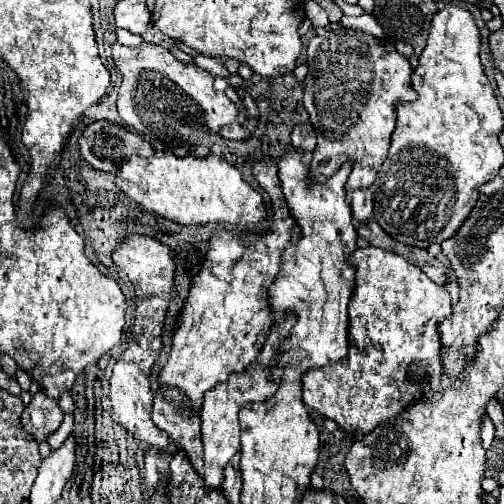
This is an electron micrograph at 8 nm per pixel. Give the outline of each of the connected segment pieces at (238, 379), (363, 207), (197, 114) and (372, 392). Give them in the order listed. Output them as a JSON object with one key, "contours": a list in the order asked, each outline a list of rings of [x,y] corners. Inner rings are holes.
{"contours":[[[[257,359],[253,367],[247,367],[247,371],[241,371],[233,377],[229,377],[225,383],[217,383],[211,391],[205,393],[203,407],[201,407],[201,435],[203,435],[203,447],[205,447],[205,465],[203,465],[203,481],[205,489],[219,487],[223,483],[223,469],[229,463],[229,459],[239,451],[239,419],[237,413],[241,407],[253,401],[267,401],[277,391],[277,385],[269,381],[267,363],[269,359]]],[[[357,189],[351,193],[351,215],[357,223],[369,221],[373,213],[373,195],[369,189]]],[[[113,43],[111,51],[115,67],[123,75],[117,99],[119,117],[149,141],[157,153],[173,153],[177,157],[189,153],[199,157],[209,155],[219,135],[209,129],[219,129],[223,123],[237,119],[237,107],[225,93],[215,91],[213,75],[193,63],[175,59],[169,49],[155,43],[143,43],[139,47]]],[[[365,247],[351,255],[357,267],[355,291],[349,303],[349,353],[343,361],[309,369],[303,375],[303,403],[319,411],[323,417],[333,419],[345,431],[369,433],[379,423],[397,417],[415,397],[423,393],[437,393],[441,385],[441,341],[437,323],[451,313],[449,291],[433,283],[417,265],[409,263],[401,255],[381,249]]]]}

